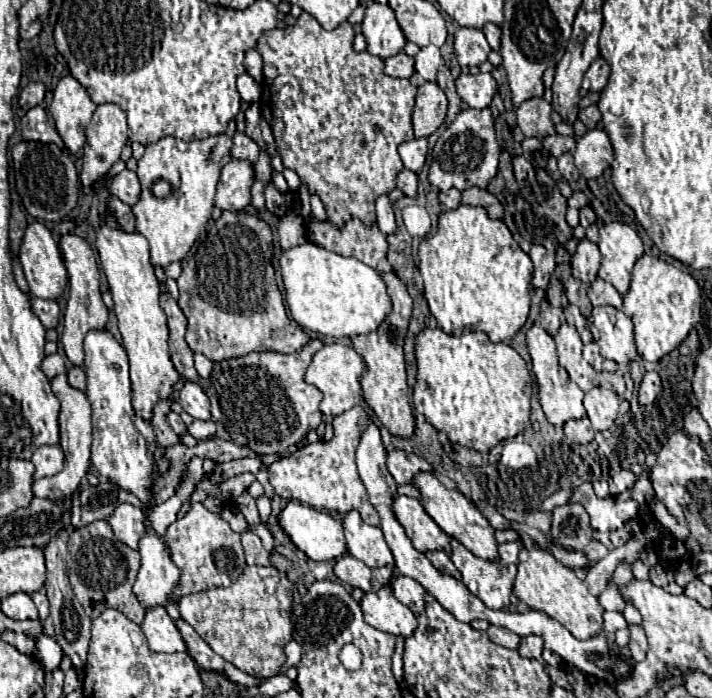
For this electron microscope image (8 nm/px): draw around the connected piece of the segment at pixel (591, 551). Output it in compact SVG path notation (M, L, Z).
M591 540L591 542L587 544L587 548L585 548L585 554L589 554L589 562L591 562L591 564L599 562L607 552L609 552L609 550L607 550L599 540Z

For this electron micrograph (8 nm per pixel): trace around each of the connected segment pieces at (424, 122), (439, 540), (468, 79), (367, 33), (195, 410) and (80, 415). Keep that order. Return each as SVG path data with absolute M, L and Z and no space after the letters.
M425 82L417 90L415 112L413 112L413 132L415 138L433 134L445 120L447 98L435 82Z
M397 496L391 508L399 524L405 528L405 534L409 536L415 550L443 550L447 554L451 552L451 538L433 522L433 518L423 510L417 498Z
M459 74L455 80L459 98L471 108L485 108L491 104L493 94L497 92L497 82L491 74Z
M373 2L365 10L365 18L361 22L363 36L367 40L367 52L379 58L389 58L403 52L405 36L397 26L395 14L389 6Z
M185 382L181 394L179 394L179 404L187 414L191 414L197 420L213 420L209 412L209 398L201 390L201 386L193 382Z
M55 376L51 380L51 388L53 394L57 396L57 400L61 402L61 412L59 412L59 432L61 432L61 448L65 452L65 464L63 470L51 478L39 478L33 482L33 494L37 498L47 498L47 500L63 500L67 496L71 496L83 476L89 472L89 448L91 448L91 406L89 400L83 392L73 390L67 384L67 376Z

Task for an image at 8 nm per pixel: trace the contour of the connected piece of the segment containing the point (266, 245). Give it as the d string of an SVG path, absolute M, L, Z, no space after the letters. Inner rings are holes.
M223 212L207 234L211 246L199 246L193 262L181 272L179 306L187 316L187 344L193 352L213 362L245 356L249 352L291 354L309 342L297 324L287 318L283 296L275 282L271 266L273 234L257 216L241 212ZM217 270L217 278L213 276Z

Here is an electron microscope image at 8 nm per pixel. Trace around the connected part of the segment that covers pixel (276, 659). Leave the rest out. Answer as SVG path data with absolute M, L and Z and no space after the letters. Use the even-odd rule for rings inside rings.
M247 566L229 588L181 596L179 612L227 662L255 678L269 678L279 674L285 662L283 646L291 640L291 598L293 586L285 574L271 566Z

